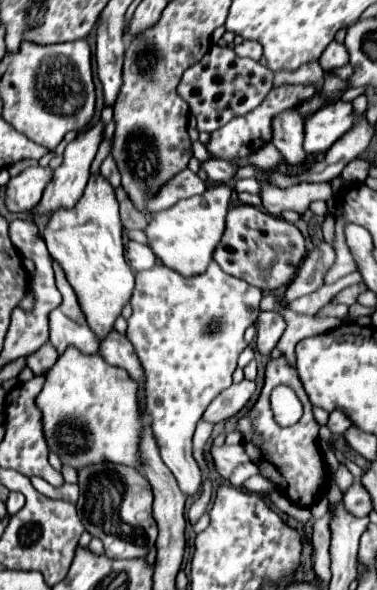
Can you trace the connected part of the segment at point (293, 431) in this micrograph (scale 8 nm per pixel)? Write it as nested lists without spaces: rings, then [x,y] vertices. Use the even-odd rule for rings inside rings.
[[[274,358],[274,360],[268,362],[262,394],[260,394],[258,402],[254,404],[254,408],[238,422],[238,430],[242,432],[242,444],[244,444],[244,450],[246,450],[248,458],[260,468],[262,476],[272,480],[294,504],[298,504],[302,508],[308,508],[324,494],[322,478],[326,476],[326,472],[324,472],[324,464],[322,464],[322,454],[320,454],[318,444],[316,444],[316,440],[318,440],[318,422],[312,416],[312,404],[310,404],[310,400],[308,400],[308,396],[302,388],[302,382],[298,380],[296,370],[286,362],[286,358]],[[278,384],[290,386],[296,392],[302,406],[304,406],[302,418],[290,428],[278,426],[274,416],[272,416],[270,392]]]

